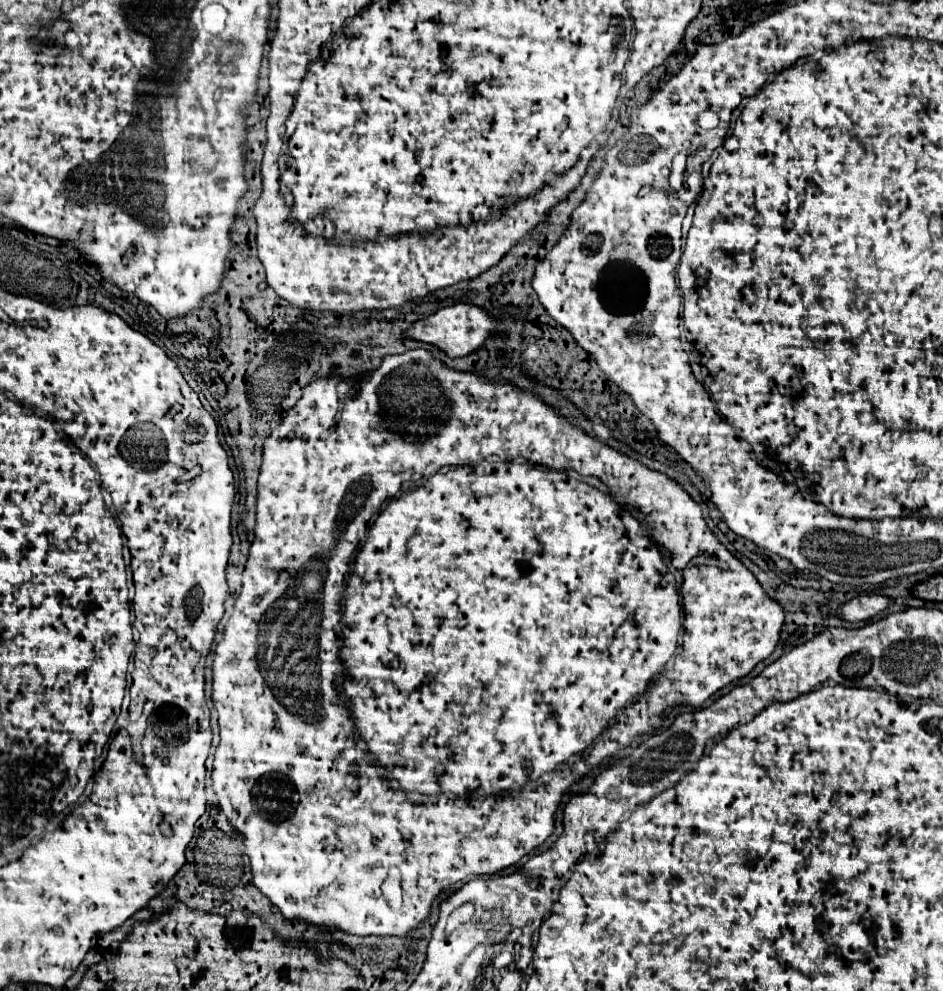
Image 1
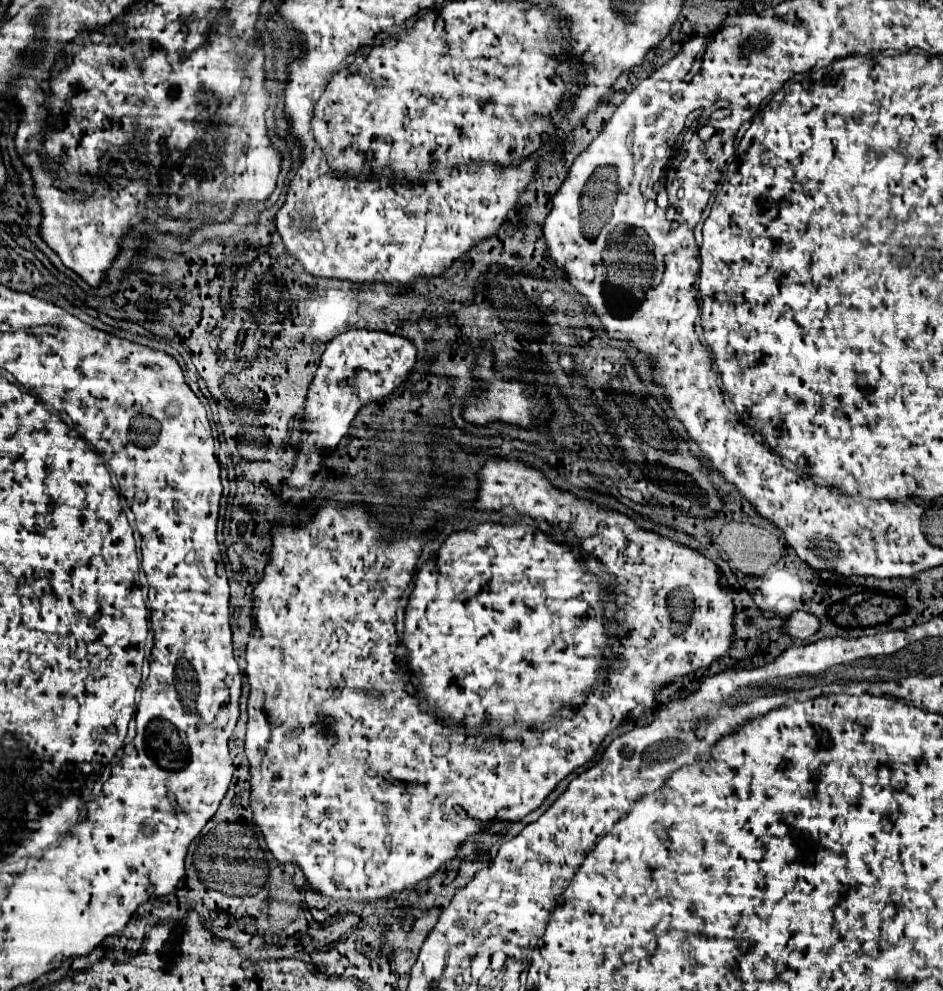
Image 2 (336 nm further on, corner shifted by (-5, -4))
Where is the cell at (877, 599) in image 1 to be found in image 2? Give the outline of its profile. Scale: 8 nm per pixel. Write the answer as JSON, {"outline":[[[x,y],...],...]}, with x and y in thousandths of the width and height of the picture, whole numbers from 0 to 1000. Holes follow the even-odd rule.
{"outline":[[[840,618],[840,622],[834,628],[834,634],[831,634],[834,640],[848,644],[848,646],[859,644],[867,636],[870,636],[870,626],[863,620],[855,620],[855,618]]]}

